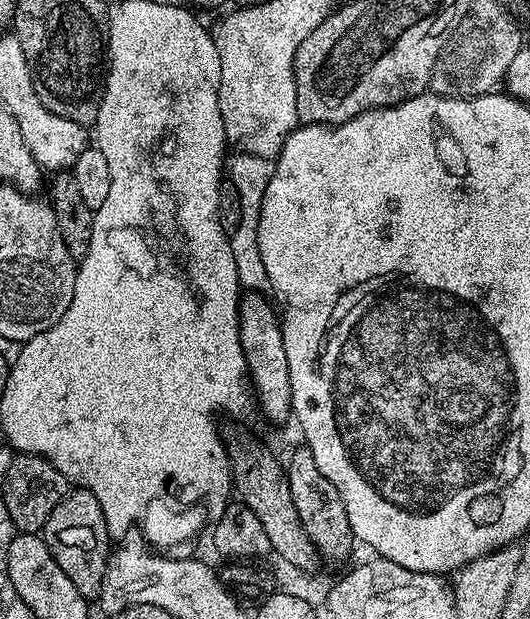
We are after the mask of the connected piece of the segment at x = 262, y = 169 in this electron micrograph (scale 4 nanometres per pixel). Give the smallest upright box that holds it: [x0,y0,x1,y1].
[228,153,275,293]

